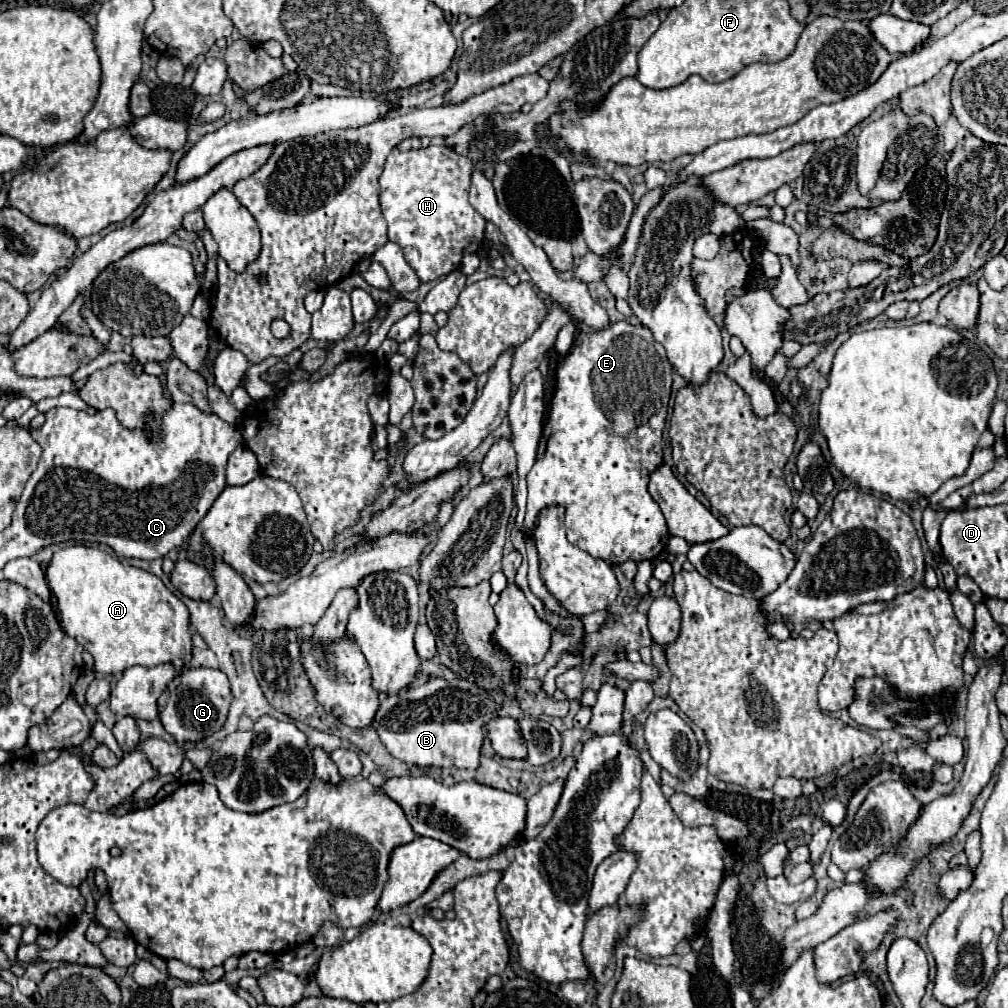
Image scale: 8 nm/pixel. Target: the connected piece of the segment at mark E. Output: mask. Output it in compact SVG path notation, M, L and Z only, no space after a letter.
M617 322L611 324L607 330L599 330L599 332L591 332L583 338L581 344L573 346L569 350L567 356L561 358L559 366L557 366L557 390L553 394L551 400L551 412L549 412L549 420L543 428L543 436L539 440L539 450L537 450L537 462L531 468L529 476L527 476L527 484L529 484L529 500L527 500L527 512L525 512L525 532L531 532L535 528L535 520L537 514L547 508L547 506L563 506L565 508L565 530L567 530L567 540L575 546L579 546L581 550L589 552L595 558L603 558L609 564L621 564L623 560L653 560L657 554L661 554L667 546L669 540L669 532L667 532L667 524L665 524L665 516L659 508L659 504L651 498L651 494L647 492L647 482L649 476L655 468L659 468L663 464L663 450L661 450L661 432L665 426L665 416L667 416L667 402L669 402L669 394L671 394L671 374L673 368L665 356L665 348L655 342L655 338L651 336L649 328L637 324L629 324L629 322Z

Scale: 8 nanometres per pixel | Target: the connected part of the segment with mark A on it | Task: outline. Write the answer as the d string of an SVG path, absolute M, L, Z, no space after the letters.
M71 546L71 548L65 548L61 552L57 552L51 560L51 564L47 566L47 582L49 582L49 588L53 592L53 596L57 598L57 612L59 612L59 618L61 618L61 626L65 624L65 632L77 640L77 644L81 644L95 660L95 672L99 674L121 674L125 672L127 668L135 666L135 664L141 664L141 666L159 666L159 664L173 664L175 668L183 668L183 666L189 666L191 658L193 658L193 644L191 644L191 632L189 632L189 612L187 612L187 606L151 572L143 570L143 568L135 568L135 566L127 566L127 564L121 564L117 558L109 556L107 552L99 550L99 548L87 548L87 546Z

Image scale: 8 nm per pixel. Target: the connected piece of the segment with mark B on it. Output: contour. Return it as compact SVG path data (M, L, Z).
M431 678L423 686L383 698L371 728L379 734L385 748L407 764L417 764L421 768L477 768L485 738L483 724L493 716L495 702L475 682Z

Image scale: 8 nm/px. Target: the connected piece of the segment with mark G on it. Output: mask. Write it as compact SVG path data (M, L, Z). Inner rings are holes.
M187 668L183 674L175 676L165 688L159 706L159 720L163 728L181 744L181 742L199 742L209 738L223 728L231 704L229 680L221 670L211 668Z

